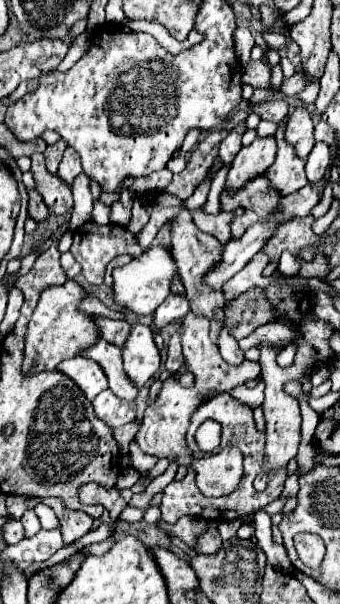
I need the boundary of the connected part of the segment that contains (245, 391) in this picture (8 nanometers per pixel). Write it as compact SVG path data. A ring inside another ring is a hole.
M258 377L255 379L257 382L254 388L246 388L246 386L240 386L240 388L234 388L230 394L234 396L234 398L238 398L242 404L248 404L250 408L256 408L256 406L260 406L262 404L262 400L264 400L264 384L262 384L262 380Z

